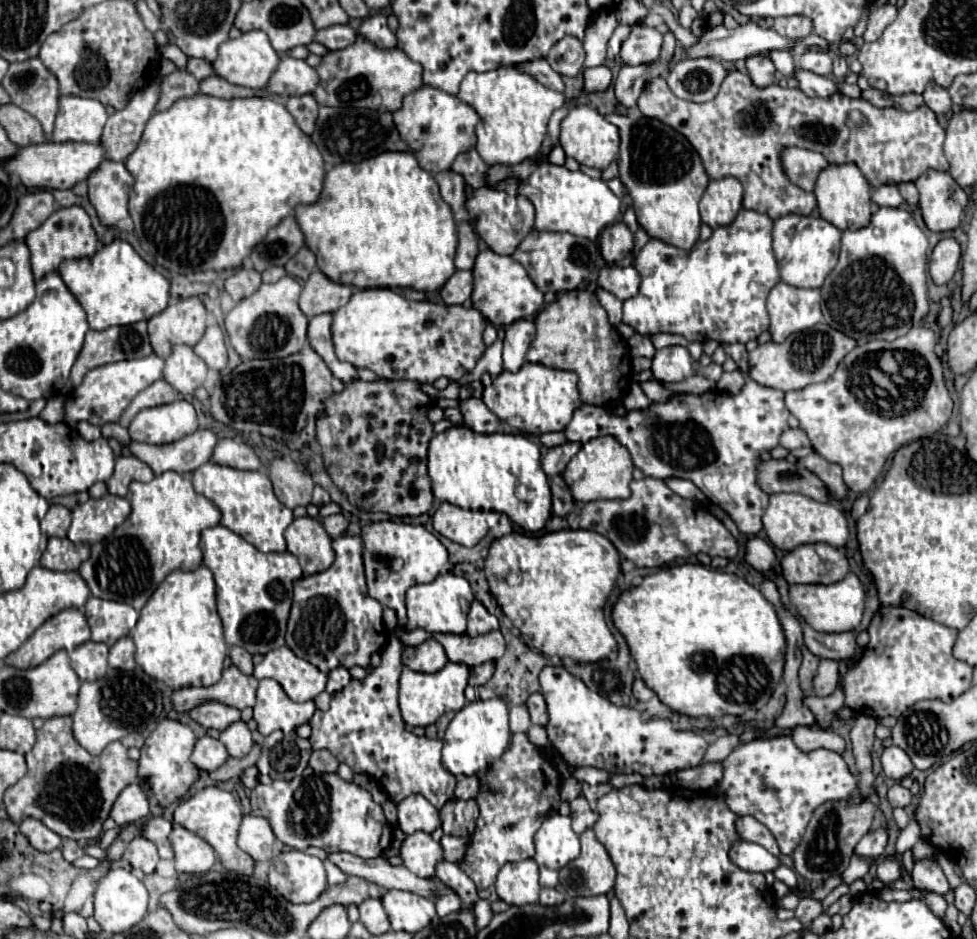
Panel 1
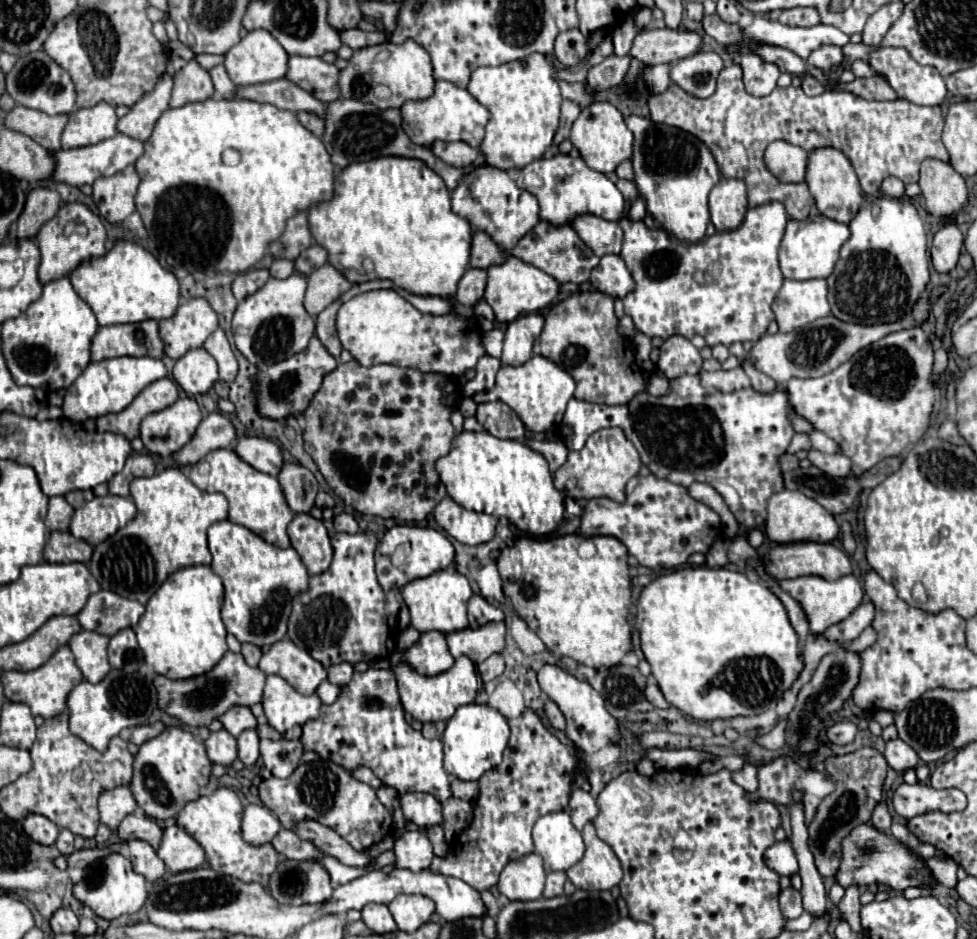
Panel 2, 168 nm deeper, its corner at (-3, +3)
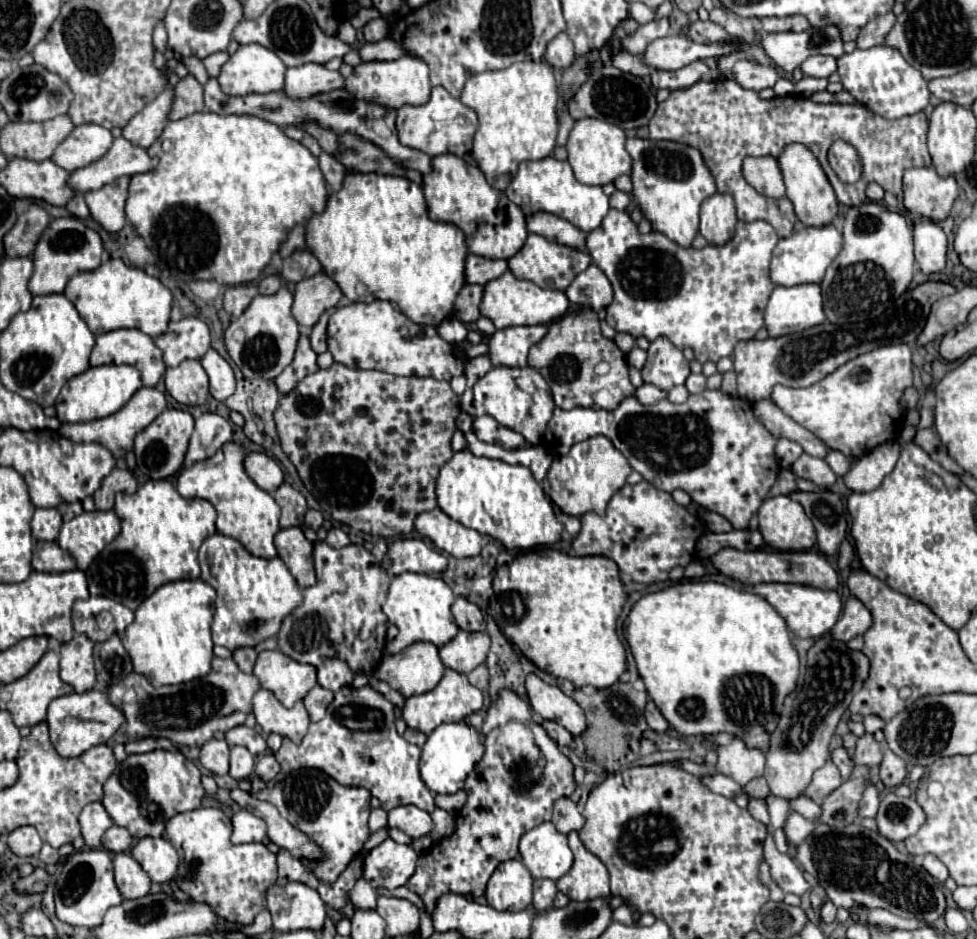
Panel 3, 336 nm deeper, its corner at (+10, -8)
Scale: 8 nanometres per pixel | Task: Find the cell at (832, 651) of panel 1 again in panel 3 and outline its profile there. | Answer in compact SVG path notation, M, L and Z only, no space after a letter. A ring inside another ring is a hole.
M851 597L843 607L841 619L835 623L831 637L835 641L847 643L849 639L863 635L869 627L871 627L871 613L867 611L867 607L863 607L863 603L859 603L859 599Z

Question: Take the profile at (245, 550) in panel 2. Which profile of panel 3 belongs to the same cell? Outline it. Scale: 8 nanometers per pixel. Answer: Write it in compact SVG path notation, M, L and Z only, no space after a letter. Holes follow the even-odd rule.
M215 533L199 547L201 579L217 591L215 617L213 617L213 643L223 645L229 651L239 647L257 647L261 641L279 633L281 621L301 601L301 589L287 565L275 559L263 559L251 555L237 539Z

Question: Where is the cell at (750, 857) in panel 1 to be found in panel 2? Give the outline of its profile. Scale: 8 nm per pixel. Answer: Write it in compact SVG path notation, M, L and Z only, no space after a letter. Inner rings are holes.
M782 840L782 842L772 844L766 850L764 860L780 876L794 876L794 874L798 874L798 862L796 862L796 856L794 856L790 840Z

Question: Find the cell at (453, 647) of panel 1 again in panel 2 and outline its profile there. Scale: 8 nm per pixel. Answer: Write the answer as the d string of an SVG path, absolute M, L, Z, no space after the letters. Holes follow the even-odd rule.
M496 622L476 630L464 628L460 632L446 634L446 640L454 658L468 656L474 664L480 664L488 656L504 650L504 634L506 634L506 624Z

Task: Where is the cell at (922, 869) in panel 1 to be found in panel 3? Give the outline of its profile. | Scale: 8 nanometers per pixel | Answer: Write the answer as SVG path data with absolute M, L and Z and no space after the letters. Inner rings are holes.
M925 855L923 861L921 861L921 867L933 875L939 883L945 883L945 879L949 877L947 873L947 867L943 867L943 863L939 863L939 859L935 859L935 855Z

